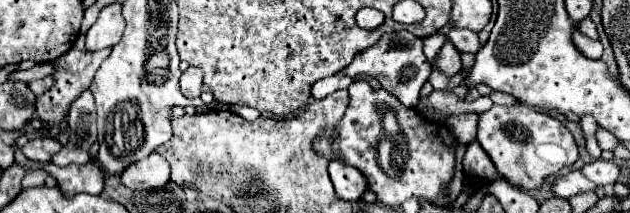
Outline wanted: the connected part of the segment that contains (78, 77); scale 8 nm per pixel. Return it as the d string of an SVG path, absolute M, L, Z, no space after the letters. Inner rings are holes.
M109 47L109 49L101 49L101 51L87 51L87 53L83 53L83 51L79 51L79 49L71 49L71 51L67 51L63 57L59 57L59 61L55 61L55 65L57 65L57 73L53 75L55 85L53 85L47 93L39 95L39 97L37 97L37 103L35 103L37 115L39 115L43 121L53 123L51 137L57 137L57 135L59 135L59 129L57 129L59 121L67 115L69 105L75 101L75 97L79 97L79 93L91 85L95 71L99 69L99 65L105 61L105 57L107 57L109 53L111 53L111 47Z

